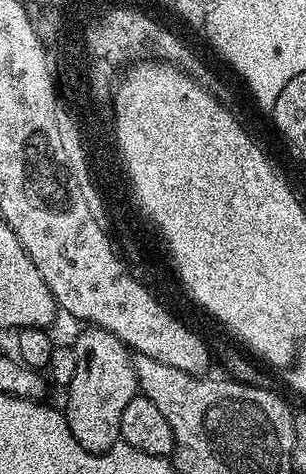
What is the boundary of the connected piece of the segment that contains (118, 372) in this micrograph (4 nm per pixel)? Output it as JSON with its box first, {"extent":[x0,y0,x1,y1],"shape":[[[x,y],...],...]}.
{"extent":[62,327,138,453],"shape":[[[95,327],[81,329],[84,330],[71,346],[77,363],[74,377],[66,386],[68,406],[63,406],[62,412],[82,448],[91,453],[105,453],[120,441],[122,411],[126,411],[130,399],[138,396],[133,354],[110,331]]]}

